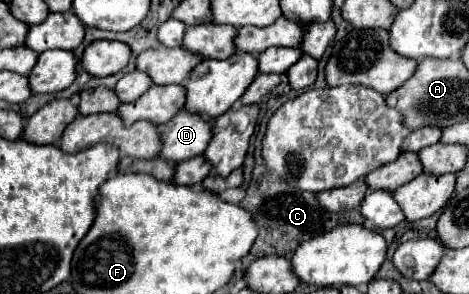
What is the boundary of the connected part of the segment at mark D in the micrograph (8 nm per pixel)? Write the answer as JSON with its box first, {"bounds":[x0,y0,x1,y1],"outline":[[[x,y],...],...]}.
{"bounds":[160,110,212,164],"outline":[[[180,110],[162,130],[162,152],[160,156],[172,164],[202,154],[212,138],[212,120],[200,118],[200,114],[188,114]]]}

